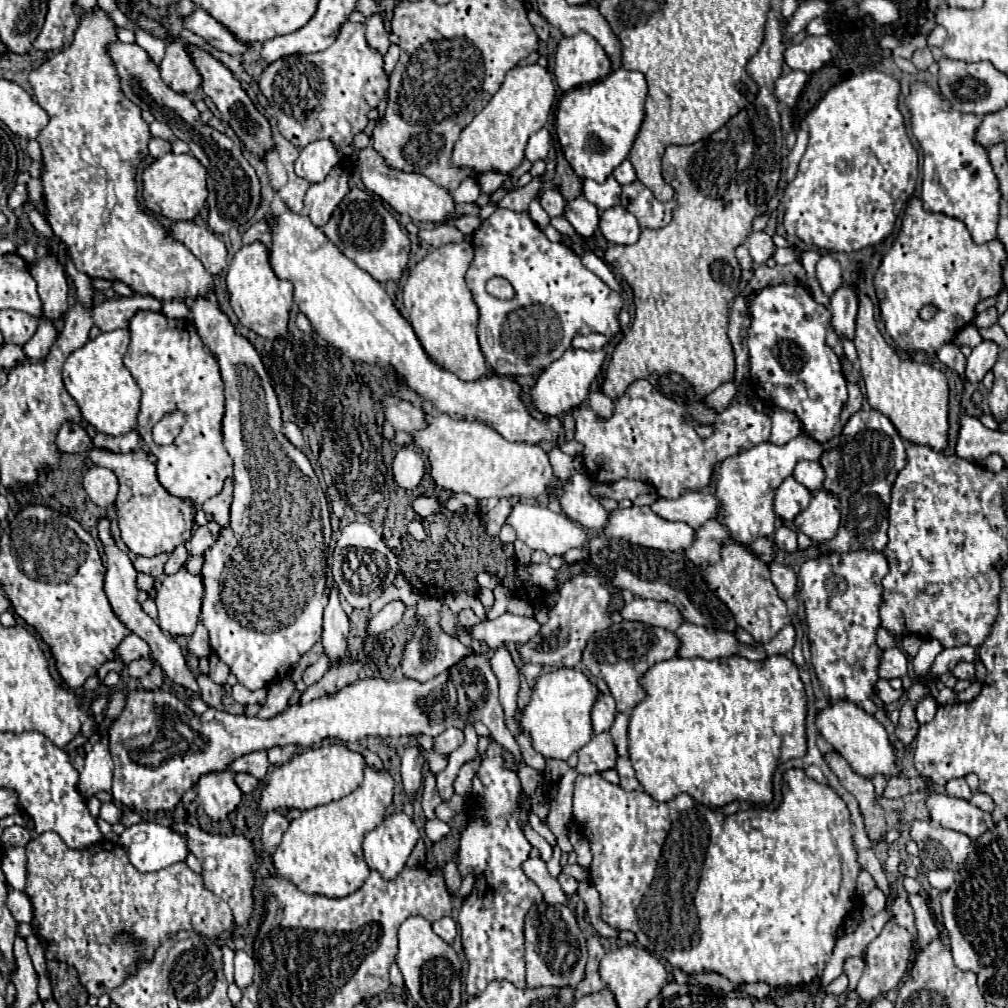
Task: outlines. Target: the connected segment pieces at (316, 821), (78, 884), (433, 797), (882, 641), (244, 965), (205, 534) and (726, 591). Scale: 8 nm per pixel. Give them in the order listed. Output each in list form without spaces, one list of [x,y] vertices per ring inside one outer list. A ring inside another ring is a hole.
[[[366,767],[364,781],[356,791],[338,801],[304,811],[300,819],[290,823],[272,855],[276,875],[292,881],[304,893],[324,897],[346,897],[360,889],[370,875],[362,857],[362,841],[366,833],[384,821],[386,805],[392,805],[392,791],[394,781],[390,773],[376,773],[372,767]]]
[[[52,831],[32,839],[26,845],[26,855],[28,875],[24,893],[30,897],[34,909],[32,925],[36,925],[38,935],[48,941],[46,957],[62,957],[62,961],[76,967],[80,983],[94,997],[110,993],[122,985],[122,981],[134,973],[134,965],[138,965],[142,957],[150,961],[150,957],[154,957],[154,949],[158,949],[166,937],[178,933],[180,929],[194,929],[194,933],[202,933],[210,939],[216,939],[224,931],[232,929],[230,907],[220,897],[210,893],[204,887],[202,877],[196,875],[186,863],[174,863],[158,873],[140,873],[134,865],[130,865],[126,851],[118,843],[104,839],[104,843],[72,851]]]
[[[434,773],[426,775],[424,777],[424,793],[422,793],[422,809],[424,809],[424,815],[426,819],[434,819],[434,809],[442,803],[440,795],[438,795],[438,789],[436,789],[436,779],[434,779]]]
[[[880,627],[878,635],[876,635],[876,643],[878,643],[880,649],[892,649],[896,645],[896,637],[890,631],[886,631],[886,629]]]
[[[236,951],[236,973],[234,973],[234,981],[236,985],[244,991],[246,987],[252,985],[252,975],[254,975],[254,959],[246,953],[246,951]]]
[[[200,525],[194,529],[194,535],[190,539],[190,553],[192,555],[204,555],[204,551],[214,543],[214,537],[206,525]]]
[[[734,541],[722,545],[722,559],[704,569],[704,579],[708,587],[728,605],[738,627],[748,631],[754,641],[768,643],[784,625],[790,623],[786,603],[778,597],[778,591],[770,581],[768,565],[746,551],[742,545]]]

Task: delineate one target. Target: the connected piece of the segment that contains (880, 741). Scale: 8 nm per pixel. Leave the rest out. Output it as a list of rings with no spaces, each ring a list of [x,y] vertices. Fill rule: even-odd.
[[[838,701],[830,703],[828,709],[820,711],[816,719],[816,727],[820,735],[848,761],[848,765],[862,777],[872,779],[874,775],[884,775],[886,779],[894,777],[900,773],[898,757],[894,753],[894,747],[888,739],[886,729],[872,717],[868,715],[862,707],[848,703],[848,701]]]

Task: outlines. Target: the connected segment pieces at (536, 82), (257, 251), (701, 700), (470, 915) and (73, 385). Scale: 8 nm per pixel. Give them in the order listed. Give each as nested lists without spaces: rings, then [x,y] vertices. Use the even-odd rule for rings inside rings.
[[[534,63],[510,69],[488,105],[474,117],[468,127],[462,129],[452,153],[454,167],[470,167],[474,169],[474,173],[482,173],[488,169],[512,173],[524,159],[524,147],[530,135],[542,129],[548,121],[554,97],[556,89],[548,67]]]
[[[254,241],[250,245],[242,245],[230,263],[226,273],[226,285],[230,293],[230,305],[238,315],[240,323],[260,337],[276,339],[286,333],[290,309],[292,309],[292,283],[278,279],[272,265],[270,265],[270,251],[268,245]]]
[[[772,655],[764,661],[748,661],[744,657],[728,657],[728,659],[714,659],[706,661],[700,657],[694,659],[670,659],[656,663],[650,667],[644,677],[642,677],[642,687],[646,689],[646,699],[638,703],[630,715],[630,727],[628,727],[628,743],[630,743],[630,759],[636,769],[636,777],[642,785],[642,789],[656,801],[670,801],[680,793],[688,793],[694,801],[708,805],[708,807],[722,807],[732,801],[750,801],[750,803],[770,803],[774,793],[772,793],[772,777],[774,771],[780,763],[786,763],[790,759],[802,757],[806,753],[806,691],[804,683],[800,681],[798,667],[794,661],[790,661],[786,655]]]
[[[492,741],[486,751],[486,759],[482,761],[478,769],[478,777],[484,785],[484,799],[478,801],[478,809],[470,811],[470,823],[460,835],[460,847],[458,847],[458,869],[462,875],[474,873],[476,883],[474,891],[482,891],[484,899],[482,903],[462,903],[460,915],[458,915],[458,925],[462,933],[462,947],[464,955],[468,959],[468,975],[466,975],[466,993],[470,997],[480,995],[490,981],[510,981],[516,987],[526,987],[526,977],[524,977],[524,917],[526,911],[530,909],[532,903],[542,901],[540,889],[524,875],[520,869],[522,861],[528,859],[528,853],[532,845],[524,837],[520,825],[528,821],[528,811],[518,807],[518,797],[522,795],[520,779],[514,771],[504,767],[502,761],[502,745]]]
[[[114,329],[90,339],[84,347],[76,349],[64,363],[64,385],[80,407],[84,421],[106,435],[126,435],[136,427],[140,407],[140,387],[124,367],[122,357],[128,349],[128,329]]]

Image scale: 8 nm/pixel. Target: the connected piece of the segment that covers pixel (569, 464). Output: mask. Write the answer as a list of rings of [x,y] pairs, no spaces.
[[[554,447],[550,451],[550,463],[552,463],[552,469],[554,469],[554,475],[560,477],[560,479],[566,479],[570,481],[570,477],[578,471],[584,471],[584,465],[582,465],[582,459],[580,457],[572,457],[572,455],[566,455],[560,451],[560,447]]]

